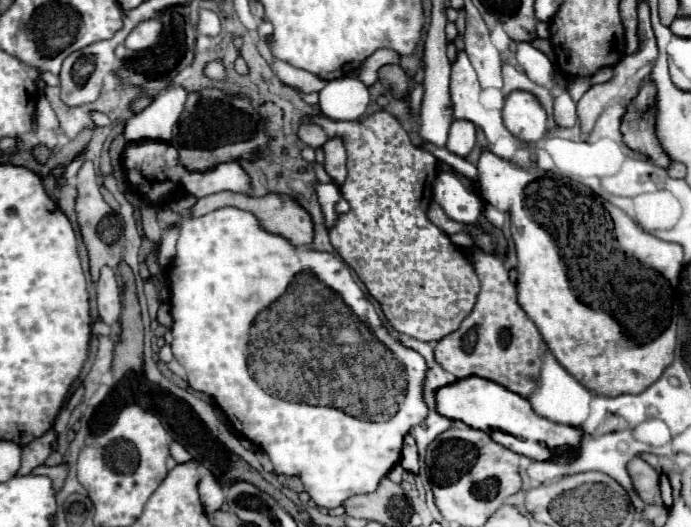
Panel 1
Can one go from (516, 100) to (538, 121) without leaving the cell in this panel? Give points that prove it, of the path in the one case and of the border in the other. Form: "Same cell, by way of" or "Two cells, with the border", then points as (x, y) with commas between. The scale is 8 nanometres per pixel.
Same cell, by way of (526, 110)

